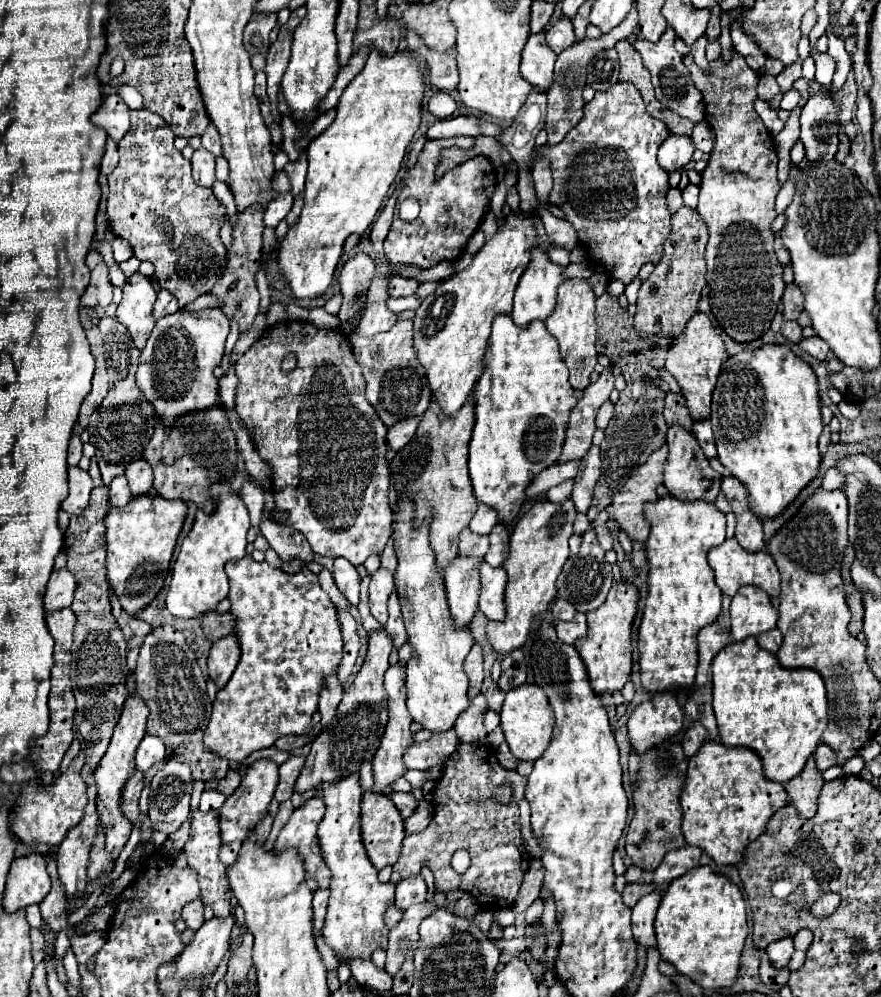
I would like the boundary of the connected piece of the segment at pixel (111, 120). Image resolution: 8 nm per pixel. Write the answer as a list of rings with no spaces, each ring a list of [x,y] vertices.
[[[119,95],[105,97],[103,105],[91,115],[91,123],[107,131],[113,141],[121,141],[129,131],[129,107]]]

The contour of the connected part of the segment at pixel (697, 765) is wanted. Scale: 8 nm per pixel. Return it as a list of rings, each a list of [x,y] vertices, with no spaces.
[[[703,741],[699,751],[689,757],[687,779],[681,789],[681,807],[683,807],[683,837],[689,845],[701,847],[717,865],[735,865],[741,861],[741,851],[761,835],[765,823],[773,811],[787,805],[787,791],[781,783],[769,781],[763,771],[761,757],[747,747],[725,747],[717,741]]]

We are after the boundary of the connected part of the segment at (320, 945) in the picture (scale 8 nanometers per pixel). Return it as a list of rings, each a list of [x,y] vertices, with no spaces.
[[[322,935],[316,940],[316,945],[317,949],[319,949],[319,953],[321,953],[321,959],[323,959],[323,965],[325,965],[327,973],[333,973],[333,971],[341,965],[339,959],[335,959],[335,953],[331,951],[331,947],[327,947]]]

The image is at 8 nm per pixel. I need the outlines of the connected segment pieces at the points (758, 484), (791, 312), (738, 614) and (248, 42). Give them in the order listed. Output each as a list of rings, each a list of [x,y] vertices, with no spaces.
[[[767,343],[753,355],[741,351],[721,365],[711,425],[719,461],[747,485],[749,507],[761,519],[779,515],[817,475],[821,461],[817,439],[823,429],[817,377],[787,345]]]
[[[789,283],[783,293],[783,315],[785,319],[797,319],[803,311],[803,293],[797,289],[797,283]]]
[[[745,585],[737,591],[731,601],[729,617],[733,641],[743,641],[749,635],[761,635],[777,623],[777,611],[773,609],[769,595],[753,585]]]
[[[255,15],[245,27],[243,33],[243,45],[249,51],[249,55],[267,53],[271,41],[269,33],[277,25],[277,15]]]

